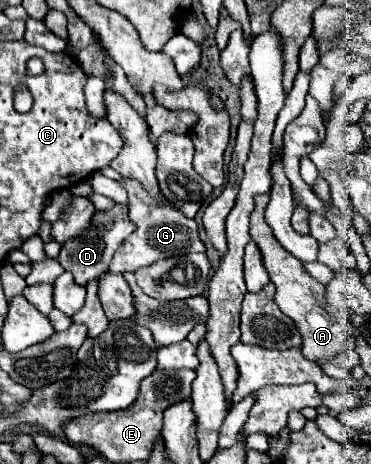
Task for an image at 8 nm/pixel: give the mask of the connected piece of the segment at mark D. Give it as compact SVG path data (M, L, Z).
M116 204L116 206L112 206L106 212L96 210L94 216L92 216L90 226L84 228L82 234L78 234L76 238L70 238L66 244L62 244L58 262L64 266L64 270L68 270L68 272L74 274L76 282L86 284L88 280L98 278L98 276L102 276L108 270L114 252L128 238L128 234L132 234L134 230L136 230L136 226L128 218L128 206Z

